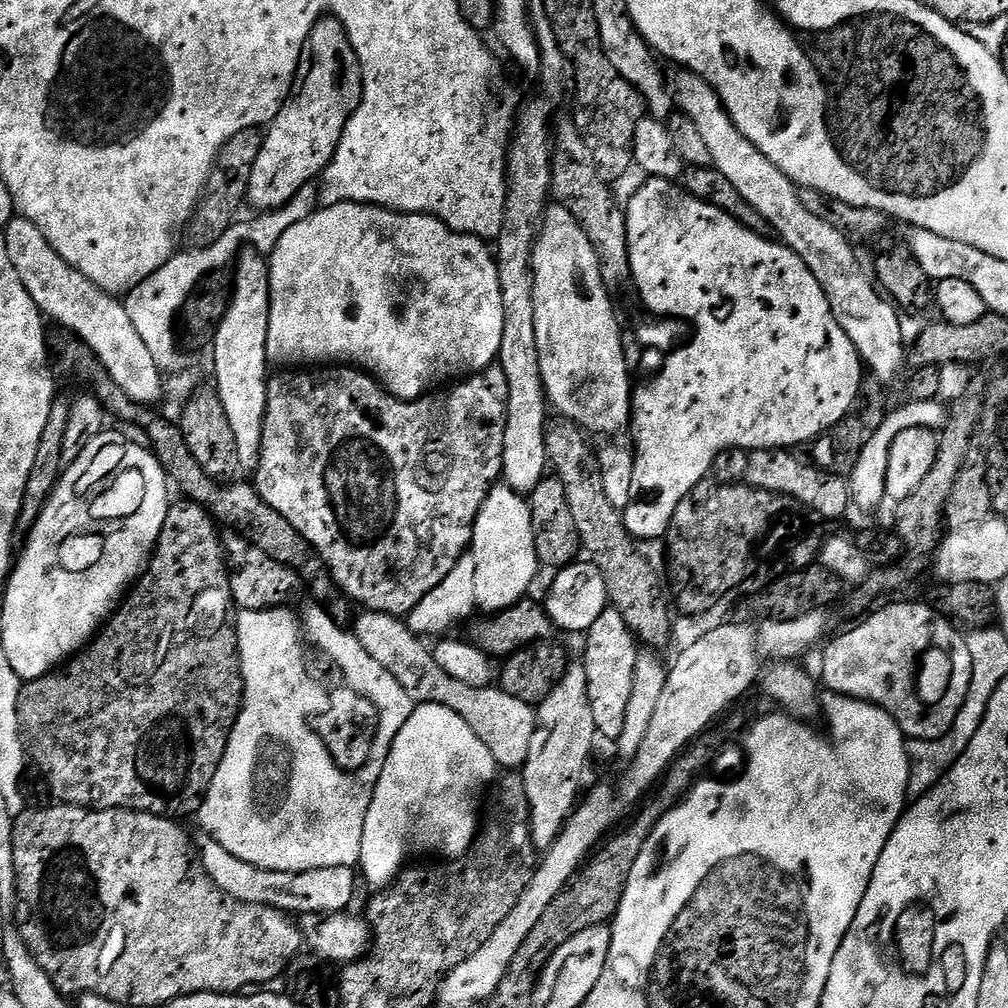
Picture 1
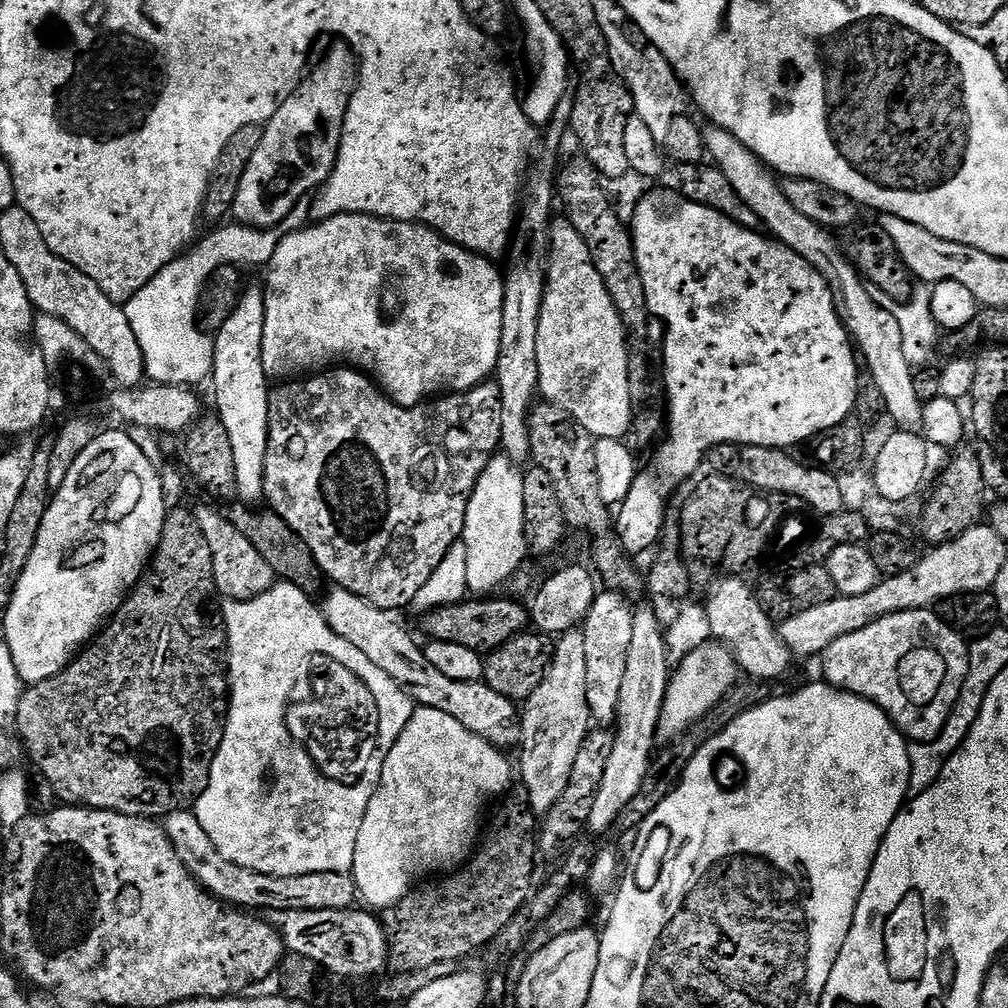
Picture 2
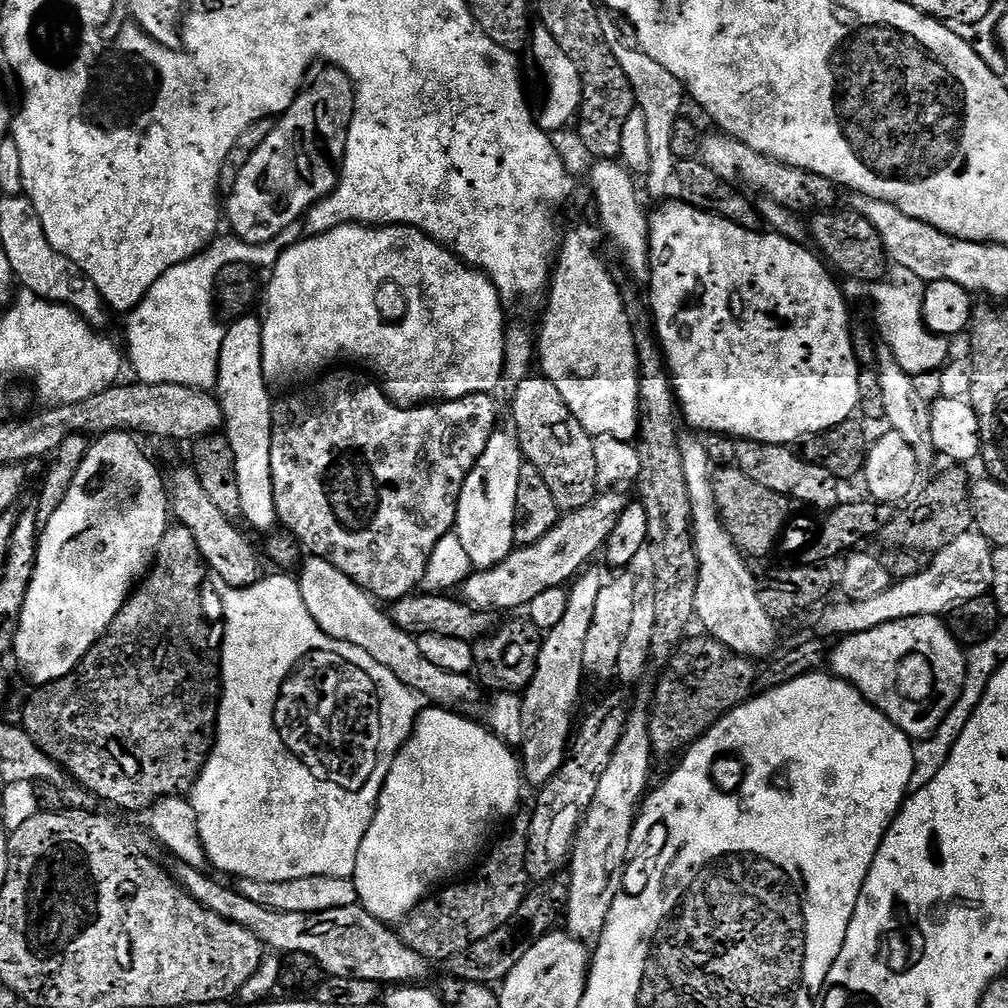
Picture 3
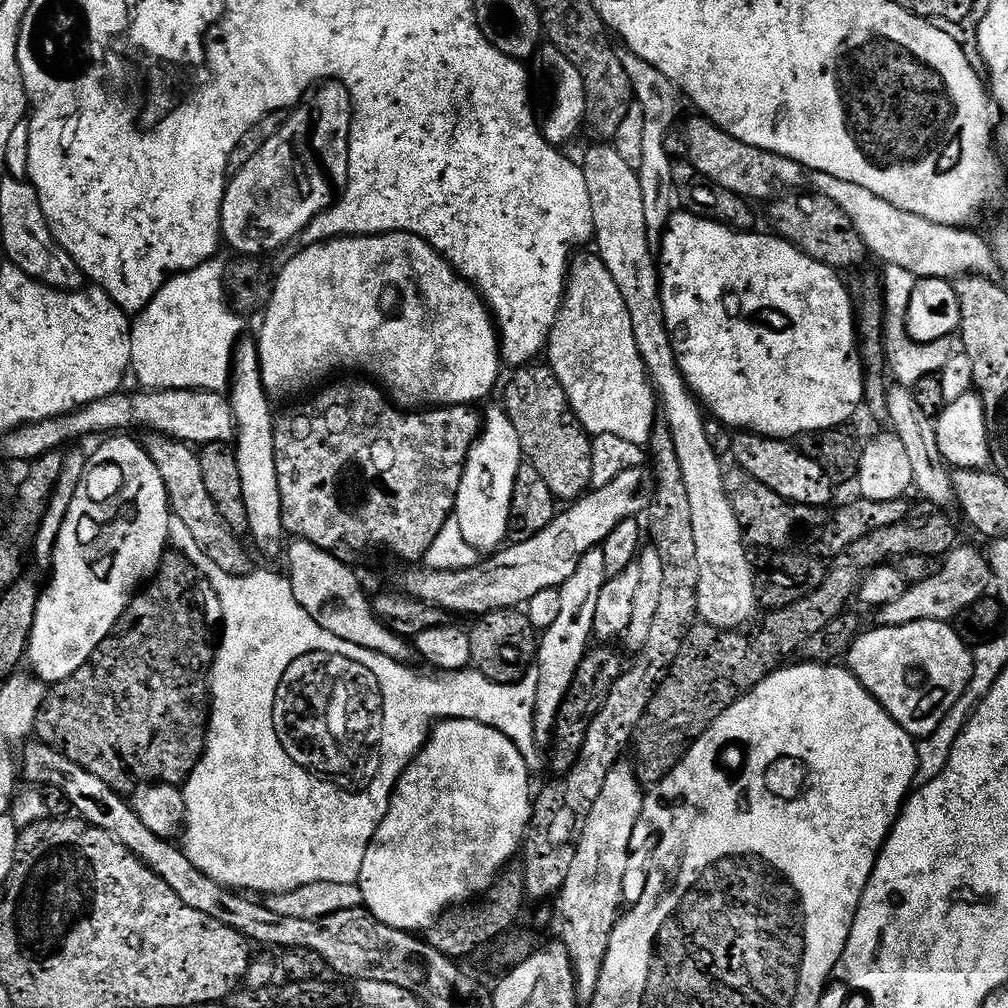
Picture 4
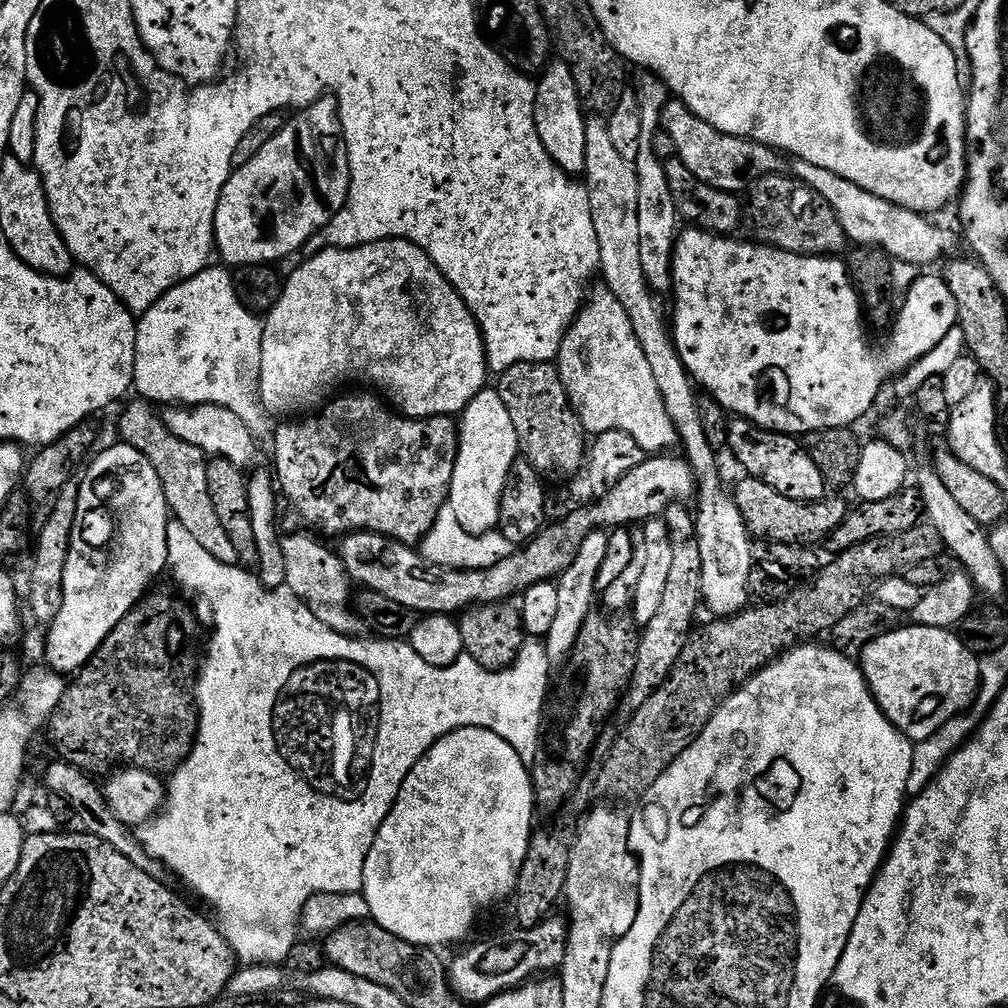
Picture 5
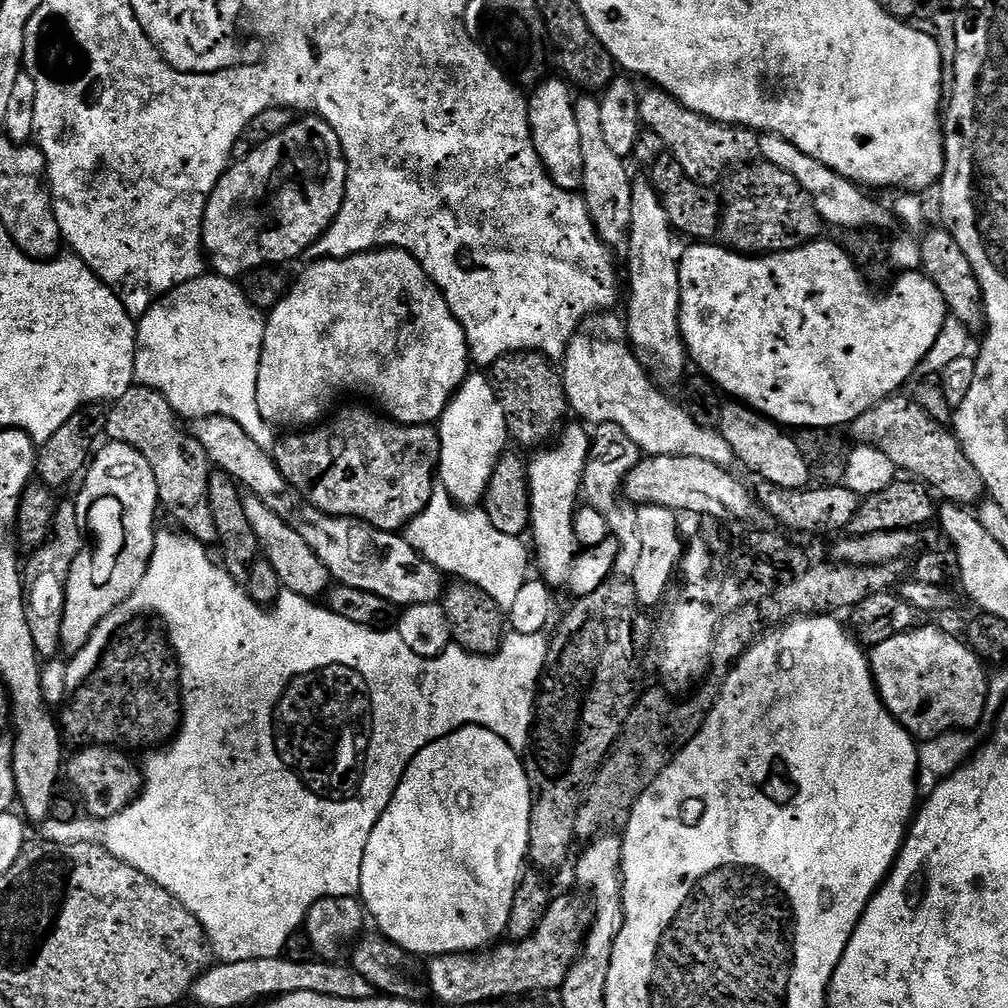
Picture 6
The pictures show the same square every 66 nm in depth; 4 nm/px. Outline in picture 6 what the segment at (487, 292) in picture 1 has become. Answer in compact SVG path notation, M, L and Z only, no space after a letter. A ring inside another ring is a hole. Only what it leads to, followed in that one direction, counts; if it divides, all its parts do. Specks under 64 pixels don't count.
M374 248L371 252L359 252L341 260L320 260L317 264L308 264L305 269L304 276L298 277L297 280L295 277L284 299L266 316L265 342L261 350L257 382L257 400L262 418L273 426L288 428L284 430L304 430L315 425L321 419L319 416L339 396L353 392L356 396L373 396L385 408L383 411L397 424L435 425L440 415L448 409L452 395L463 386L464 379L470 375L470 357L468 339L458 318L454 318L442 290L428 277L426 270L422 270L418 261L401 248Z

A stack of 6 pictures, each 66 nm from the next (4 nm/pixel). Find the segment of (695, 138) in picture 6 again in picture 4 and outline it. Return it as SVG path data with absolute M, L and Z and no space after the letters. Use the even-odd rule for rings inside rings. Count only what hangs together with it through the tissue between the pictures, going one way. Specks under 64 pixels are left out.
M695 119L686 127L687 159L703 179L722 186L749 202L772 202L778 194L795 193L805 187L803 184L809 183L809 173L798 162L770 150L758 150L758 146L746 146L746 142L738 142L738 138L727 136L712 121Z

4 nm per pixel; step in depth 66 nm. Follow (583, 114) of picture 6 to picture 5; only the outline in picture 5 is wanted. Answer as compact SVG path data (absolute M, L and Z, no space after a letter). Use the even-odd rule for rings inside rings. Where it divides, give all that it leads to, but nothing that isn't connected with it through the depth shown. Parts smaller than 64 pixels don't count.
M592 114L587 117L586 126L586 166L582 173L582 183L588 190L590 214L594 218L594 234L598 234L598 250L600 251L599 275L604 276L603 283L612 291L614 298L626 306L626 314L630 314L630 326L634 326L634 338L642 346L642 354L646 354L646 362L650 362L650 371L654 374L654 382L658 382L658 394L662 394L662 402L666 406L666 414L670 414L670 422L674 422L679 443L684 443L683 459L692 467L698 485L698 499L695 501L694 519L698 550L702 550L702 586L700 594L703 607L712 611L716 618L732 616L742 612L750 604L748 583L750 570L754 563L753 537L748 531L746 522L738 510L735 499L724 493L720 485L720 468L716 465L716 452L704 433L704 420L700 417L700 404L696 401L697 385L689 376L686 366L672 340L669 323L666 321L666 308L660 305L661 297L646 282L646 274L642 274L642 258L638 251L638 178L633 164L626 162L622 154L612 145L607 119Z

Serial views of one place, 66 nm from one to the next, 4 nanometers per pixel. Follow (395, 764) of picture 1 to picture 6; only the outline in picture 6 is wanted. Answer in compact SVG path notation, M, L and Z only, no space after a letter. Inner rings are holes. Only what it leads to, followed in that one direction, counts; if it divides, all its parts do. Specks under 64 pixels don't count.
M473 726L460 728L457 732L435 740L412 759L406 772L402 774L402 782L398 782L398 790L394 790L394 798L390 798L390 806L386 806L382 818L379 818L377 825L374 826L374 834L371 834L370 842L366 842L366 854L362 858L362 882L358 896L371 923L373 920L380 927L377 929L383 935L417 958L433 958L456 953L479 953L495 945L508 931L510 910L514 906L514 894L526 868L531 817L532 791L521 753L514 751L506 742L502 742L498 734Z

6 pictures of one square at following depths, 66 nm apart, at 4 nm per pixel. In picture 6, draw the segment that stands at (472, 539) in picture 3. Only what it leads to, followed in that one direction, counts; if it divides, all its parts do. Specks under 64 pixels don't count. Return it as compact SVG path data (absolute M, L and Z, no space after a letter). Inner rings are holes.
M470 374L464 379L463 386L452 395L448 409L440 415L438 431L439 483L447 490L448 497L454 503L462 508L475 509L488 493L494 466L510 444L506 414L487 375Z

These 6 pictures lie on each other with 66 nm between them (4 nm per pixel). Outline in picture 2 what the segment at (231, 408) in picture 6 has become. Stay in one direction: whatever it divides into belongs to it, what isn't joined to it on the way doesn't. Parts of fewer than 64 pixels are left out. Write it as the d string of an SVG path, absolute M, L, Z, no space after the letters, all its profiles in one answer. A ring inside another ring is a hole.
M304 197L299 200L294 210L273 228L246 227L239 222L231 222L232 224L228 226L224 224L215 227L218 229L212 231L210 236L204 240L203 238L199 239L190 249L187 249L164 266L138 294L134 294L134 298L123 305L127 321L130 322L139 346L142 347L145 375L153 383L197 386L196 384L204 380L206 382L211 377L215 356L214 338L205 331L201 330L200 332L198 330L198 322L200 323L200 303L207 283L212 279L212 274L214 271L221 269L222 266L232 264L237 266L245 266L244 264L266 266L273 260L274 253L278 250L278 245L282 242L282 238L307 227L307 224L310 222L309 214L311 209L311 199Z

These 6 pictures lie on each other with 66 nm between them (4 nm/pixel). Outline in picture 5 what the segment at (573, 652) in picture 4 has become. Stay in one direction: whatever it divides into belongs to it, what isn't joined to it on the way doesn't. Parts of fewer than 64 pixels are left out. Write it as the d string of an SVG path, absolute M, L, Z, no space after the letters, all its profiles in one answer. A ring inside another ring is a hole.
M597 530L586 534L582 546L578 546L578 554L574 562L559 577L556 589L558 590L558 614L546 637L548 659L552 662L563 661L574 650L574 642L578 642L578 634L586 622L589 613L594 610L592 599L597 599L596 578L602 562L606 560L606 550L610 550L609 533Z

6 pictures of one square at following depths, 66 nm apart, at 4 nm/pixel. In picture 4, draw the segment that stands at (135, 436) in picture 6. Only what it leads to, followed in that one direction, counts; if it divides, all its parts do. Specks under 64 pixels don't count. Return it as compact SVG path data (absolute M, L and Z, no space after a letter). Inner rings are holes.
M145 433L142 447L151 461L158 467L164 485L167 488L169 507L173 516L185 523L186 530L194 537L194 542L216 566L221 567L226 574L247 576L254 570L251 558L248 556L241 540L222 521L222 516L207 493L206 482L202 477L202 466L197 451L178 440L170 439L160 433Z

